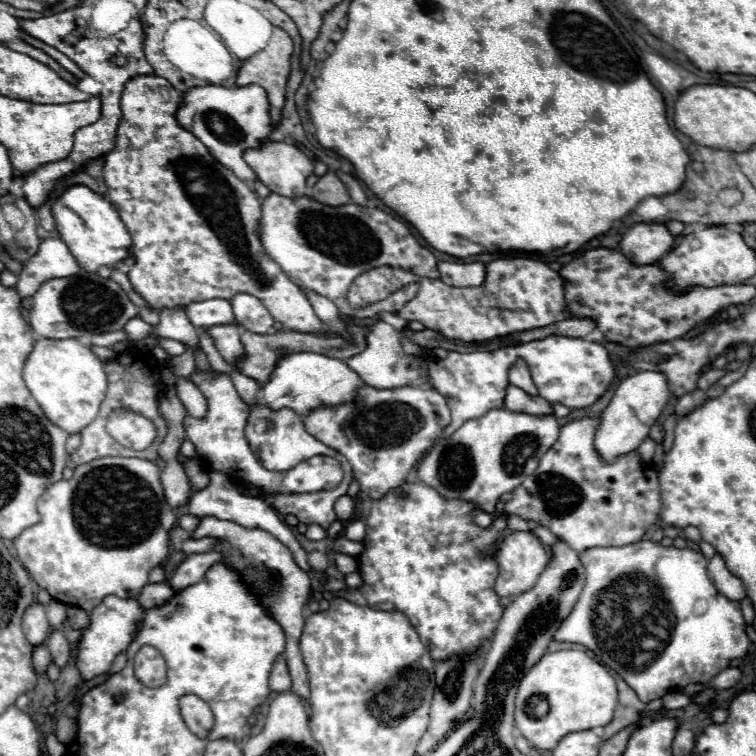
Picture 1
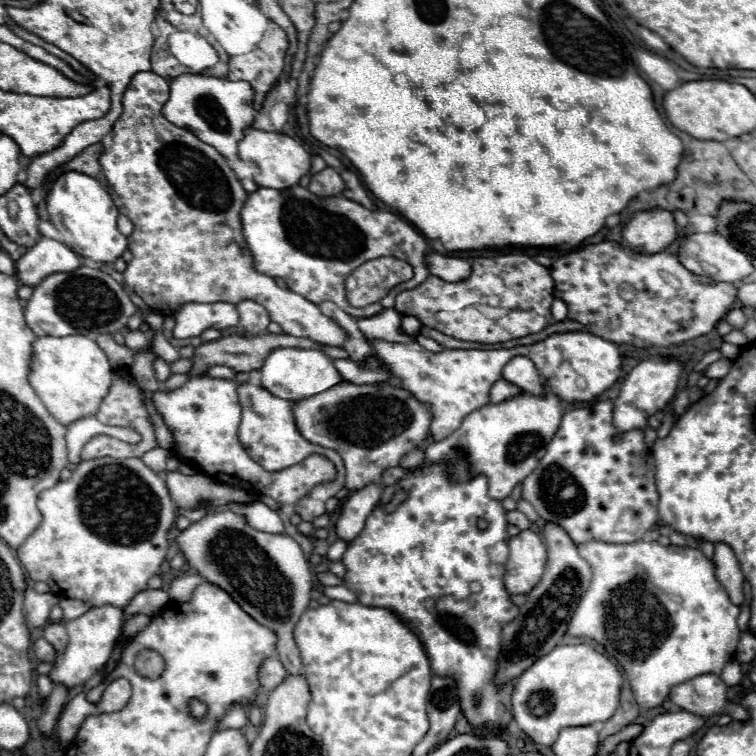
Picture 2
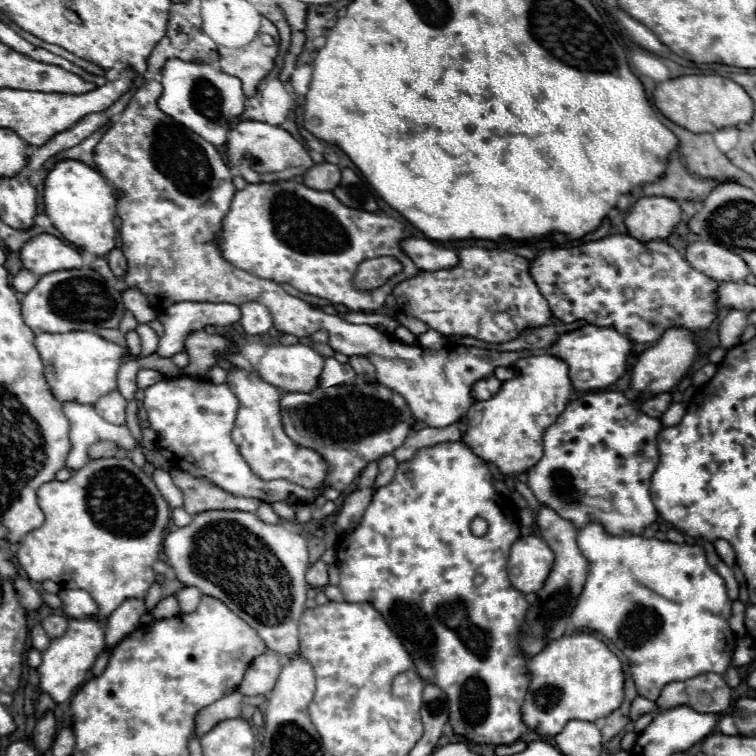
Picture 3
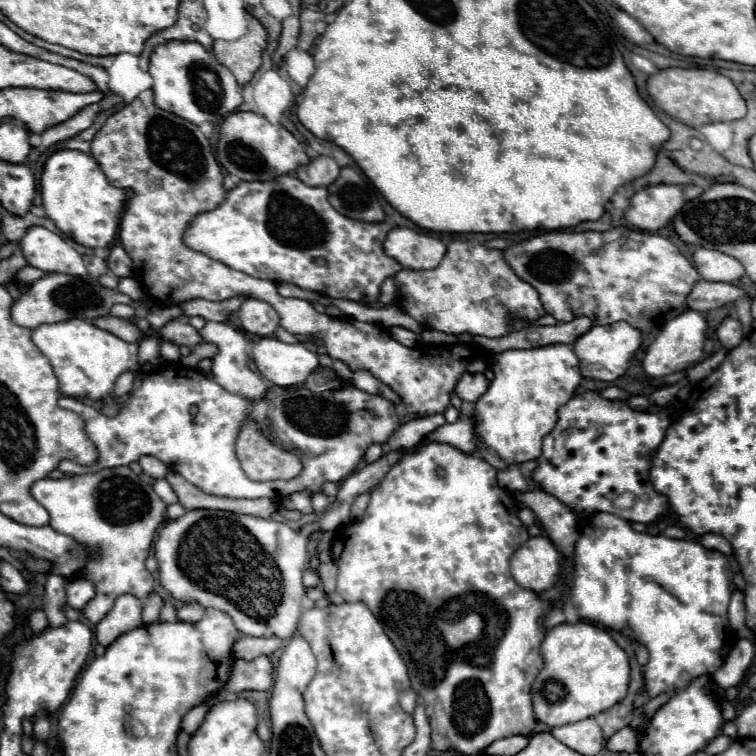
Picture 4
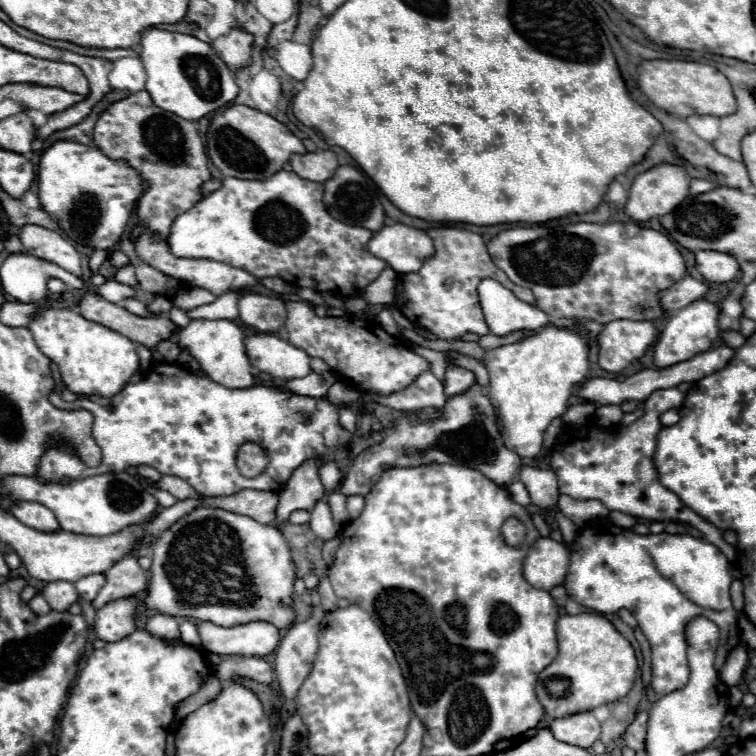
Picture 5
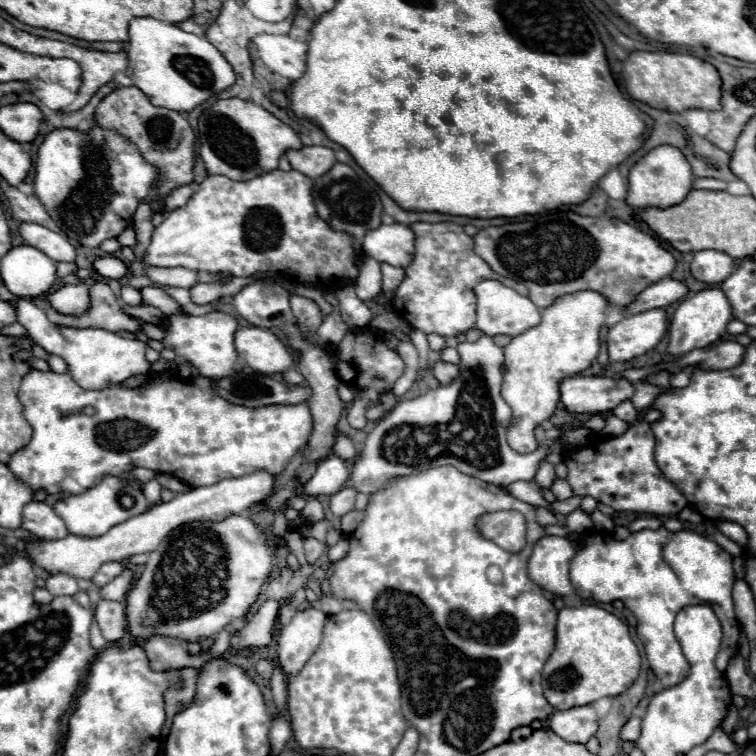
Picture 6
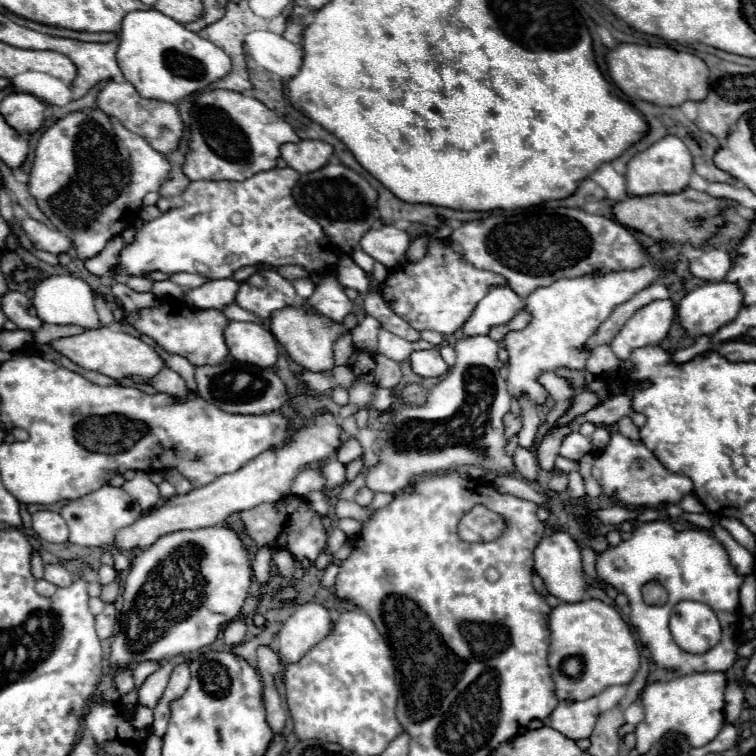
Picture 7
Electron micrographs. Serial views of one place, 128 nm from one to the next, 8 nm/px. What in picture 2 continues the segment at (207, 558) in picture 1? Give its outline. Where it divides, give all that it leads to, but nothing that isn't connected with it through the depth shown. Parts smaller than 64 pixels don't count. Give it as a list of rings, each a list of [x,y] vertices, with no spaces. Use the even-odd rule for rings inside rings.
[[[188,570],[188,572],[184,572],[182,576],[178,576],[178,578],[170,584],[168,594],[170,594],[170,598],[176,600],[176,602],[184,602],[184,600],[188,600],[188,598],[192,596],[192,590],[194,590],[198,584],[202,584],[202,582],[204,582],[204,580],[200,580],[200,576],[196,576],[196,572]]]

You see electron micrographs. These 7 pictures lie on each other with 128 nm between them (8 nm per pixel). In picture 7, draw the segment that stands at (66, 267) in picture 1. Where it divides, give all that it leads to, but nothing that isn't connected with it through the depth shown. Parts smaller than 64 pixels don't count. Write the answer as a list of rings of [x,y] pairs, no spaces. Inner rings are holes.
[[[24,218],[22,228],[24,228],[26,236],[30,238],[30,242],[34,244],[34,248],[38,248],[38,250],[46,250],[46,252],[60,256],[60,254],[66,254],[72,246],[72,240],[68,240],[68,236],[64,236],[58,230],[50,230],[48,226],[44,226],[38,220]]]

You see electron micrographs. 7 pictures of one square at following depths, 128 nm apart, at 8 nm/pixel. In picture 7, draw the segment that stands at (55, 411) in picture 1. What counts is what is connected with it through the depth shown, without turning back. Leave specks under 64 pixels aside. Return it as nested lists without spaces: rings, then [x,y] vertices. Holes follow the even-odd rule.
[[[6,292],[4,302],[2,302],[2,310],[22,330],[36,332],[36,328],[44,326],[44,322],[36,314],[30,314],[28,296],[22,292]],[[98,328],[98,330],[86,330],[80,336],[68,336],[52,340],[50,344],[56,352],[70,358],[74,364],[78,364],[84,370],[100,372],[104,376],[110,376],[114,380],[130,378],[136,384],[146,384],[152,376],[158,374],[158,370],[164,366],[162,358],[156,354],[156,350],[148,344],[144,344],[140,338],[128,336],[124,332],[112,330],[112,328]]]

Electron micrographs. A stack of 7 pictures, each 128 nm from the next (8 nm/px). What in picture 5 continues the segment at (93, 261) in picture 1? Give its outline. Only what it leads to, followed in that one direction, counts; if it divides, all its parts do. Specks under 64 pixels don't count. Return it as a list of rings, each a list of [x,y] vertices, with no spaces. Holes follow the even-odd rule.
[[[68,140],[54,142],[40,158],[38,168],[38,198],[42,208],[54,218],[54,222],[78,244],[92,246],[94,250],[112,250],[116,248],[126,224],[132,216],[136,200],[142,194],[142,178],[126,162],[114,162],[106,158],[94,146],[82,146]]]

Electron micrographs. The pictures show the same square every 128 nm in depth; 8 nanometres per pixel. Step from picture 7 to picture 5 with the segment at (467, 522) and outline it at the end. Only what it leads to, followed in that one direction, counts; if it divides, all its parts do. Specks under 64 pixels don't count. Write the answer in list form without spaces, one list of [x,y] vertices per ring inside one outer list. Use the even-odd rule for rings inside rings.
[[[508,518],[502,526],[502,536],[504,536],[506,544],[520,546],[524,540],[524,526],[516,518]]]

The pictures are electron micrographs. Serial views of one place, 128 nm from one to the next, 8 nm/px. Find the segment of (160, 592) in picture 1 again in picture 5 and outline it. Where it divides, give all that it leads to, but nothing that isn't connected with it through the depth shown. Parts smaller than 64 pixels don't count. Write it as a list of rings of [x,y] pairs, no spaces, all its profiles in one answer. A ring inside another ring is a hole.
[[[132,596],[102,606],[94,622],[98,638],[104,642],[116,642],[132,634],[136,630],[136,610],[138,610],[138,600]]]

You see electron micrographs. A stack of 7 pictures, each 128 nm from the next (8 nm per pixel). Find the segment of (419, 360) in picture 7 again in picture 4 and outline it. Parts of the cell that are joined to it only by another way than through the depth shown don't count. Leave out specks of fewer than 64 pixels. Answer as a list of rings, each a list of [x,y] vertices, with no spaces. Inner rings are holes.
[[[464,374],[456,386],[456,394],[466,402],[476,402],[488,390],[488,384],[484,374]]]

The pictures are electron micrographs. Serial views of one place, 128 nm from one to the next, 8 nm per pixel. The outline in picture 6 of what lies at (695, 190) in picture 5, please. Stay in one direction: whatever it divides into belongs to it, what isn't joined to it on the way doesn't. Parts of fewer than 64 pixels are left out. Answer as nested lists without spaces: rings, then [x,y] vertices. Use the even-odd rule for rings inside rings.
[[[694,178],[694,188],[696,190],[726,190],[726,182],[716,180],[716,178]]]

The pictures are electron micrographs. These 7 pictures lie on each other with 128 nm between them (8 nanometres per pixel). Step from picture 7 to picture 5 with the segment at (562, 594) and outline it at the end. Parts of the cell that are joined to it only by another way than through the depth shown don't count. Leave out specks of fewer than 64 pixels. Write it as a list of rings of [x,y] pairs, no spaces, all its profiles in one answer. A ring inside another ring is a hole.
[[[538,538],[524,560],[522,574],[528,584],[540,590],[552,590],[554,586],[564,582],[564,576],[568,572],[570,562],[570,550],[552,540],[552,538]]]

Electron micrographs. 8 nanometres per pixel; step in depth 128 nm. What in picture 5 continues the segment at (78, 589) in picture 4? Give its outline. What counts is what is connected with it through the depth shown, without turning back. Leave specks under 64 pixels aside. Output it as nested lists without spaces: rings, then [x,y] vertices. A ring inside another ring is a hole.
[[[90,574],[90,576],[84,576],[78,582],[74,582],[74,588],[84,602],[92,602],[96,598],[98,590],[102,588],[102,584],[104,584],[104,574]]]

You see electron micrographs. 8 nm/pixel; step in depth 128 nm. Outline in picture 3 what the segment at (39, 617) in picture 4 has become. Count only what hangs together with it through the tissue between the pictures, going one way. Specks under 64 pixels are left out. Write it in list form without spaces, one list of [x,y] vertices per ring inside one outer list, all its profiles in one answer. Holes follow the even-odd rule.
[[[34,626],[32,632],[30,632],[30,636],[32,636],[32,646],[34,646],[38,652],[44,652],[44,650],[48,648],[50,638],[48,638],[46,632],[42,630],[42,626]]]

